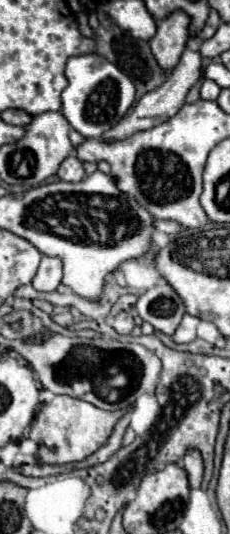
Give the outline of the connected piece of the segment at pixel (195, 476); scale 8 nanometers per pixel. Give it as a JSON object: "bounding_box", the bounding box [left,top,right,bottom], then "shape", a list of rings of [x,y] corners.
{"bounding_box":[181,449,203,489],"shape":[[[195,449],[187,451],[187,455],[185,455],[181,465],[189,475],[189,487],[197,489],[201,485],[201,479],[203,479],[203,459],[201,459],[199,451],[195,451]]]}

